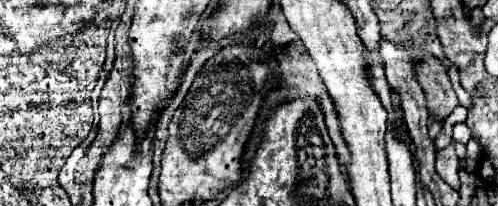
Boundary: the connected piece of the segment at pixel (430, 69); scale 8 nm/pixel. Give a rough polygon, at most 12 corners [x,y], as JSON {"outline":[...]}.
{"outline":[[424,59],[416,77],[428,113],[444,121],[460,103],[438,59]]}

